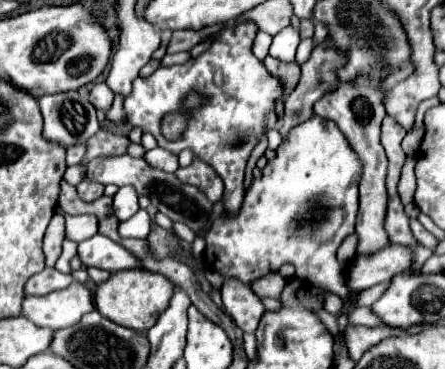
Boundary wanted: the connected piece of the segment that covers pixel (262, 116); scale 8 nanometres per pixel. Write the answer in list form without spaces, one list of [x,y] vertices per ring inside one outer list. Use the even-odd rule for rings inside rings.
[[[239,22],[211,34],[207,38],[211,40],[211,44],[201,56],[189,58],[185,64],[179,66],[157,68],[147,78],[137,78],[133,82],[131,94],[123,102],[123,122],[101,122],[103,130],[117,136],[129,136],[133,128],[141,128],[143,132],[153,134],[161,148],[173,154],[179,154],[185,148],[193,150],[193,154],[213,166],[225,182],[225,210],[231,214],[235,214],[243,202],[243,178],[249,154],[257,144],[257,138],[275,126],[277,116],[273,110],[273,100],[279,98],[283,92],[283,88],[279,88],[279,80],[267,74],[263,62],[259,62],[251,52],[257,32],[259,26],[255,22]],[[191,90],[197,90],[207,96],[207,104],[193,112],[181,140],[161,142],[159,122],[163,114],[177,110],[181,98]]]

